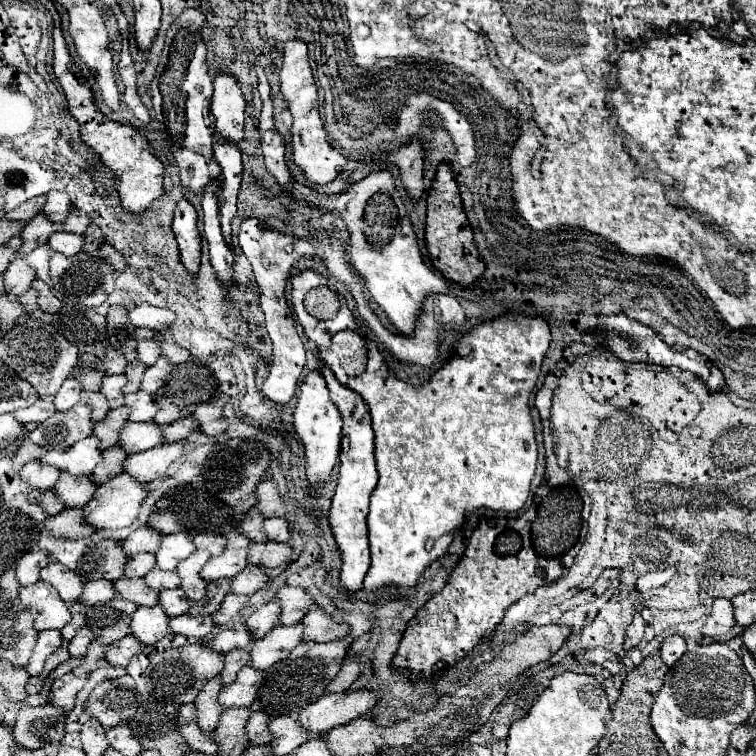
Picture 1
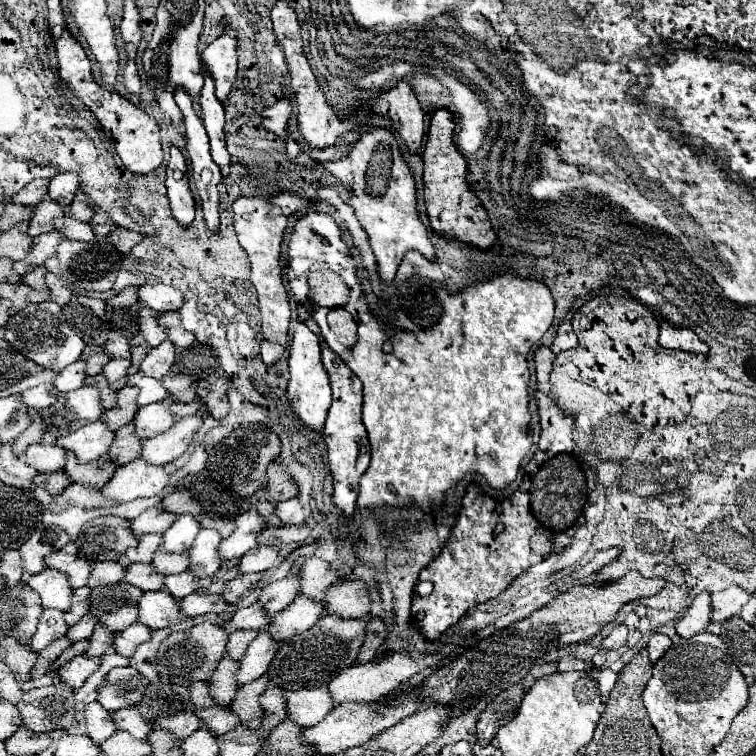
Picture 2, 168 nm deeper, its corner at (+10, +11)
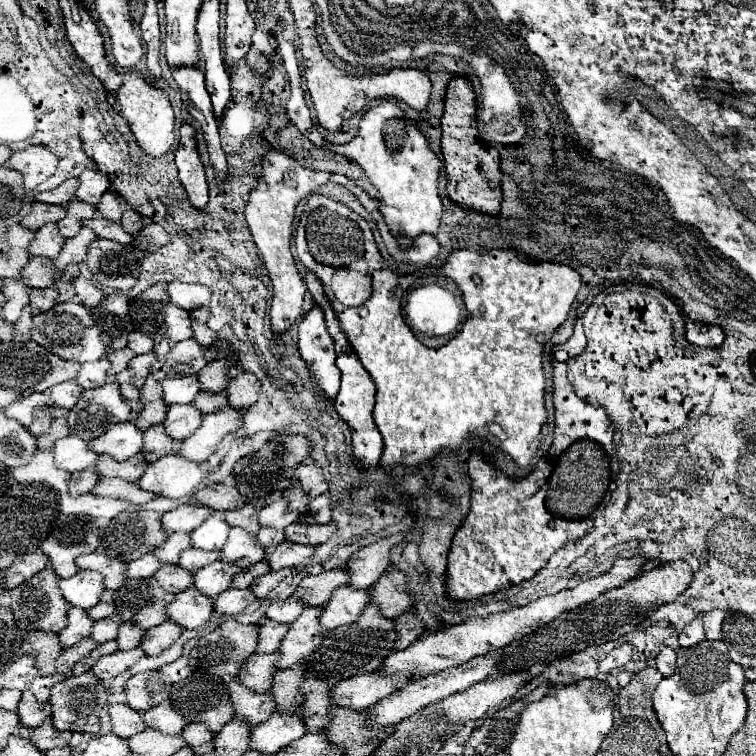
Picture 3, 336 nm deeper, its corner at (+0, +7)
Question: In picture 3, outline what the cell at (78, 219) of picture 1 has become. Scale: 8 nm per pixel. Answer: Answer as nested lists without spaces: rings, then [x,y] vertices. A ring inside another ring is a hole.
[[[110,190],[110,192],[106,192],[102,196],[102,200],[98,202],[96,208],[98,208],[98,212],[104,218],[108,218],[108,220],[120,220],[120,216],[128,208],[128,204],[126,204],[126,200],[120,194],[116,194],[116,192]]]

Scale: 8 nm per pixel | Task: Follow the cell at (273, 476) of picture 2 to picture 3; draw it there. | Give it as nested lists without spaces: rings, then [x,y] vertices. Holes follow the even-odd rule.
[[[302,462],[298,468],[296,468],[296,478],[300,482],[300,486],[308,492],[310,498],[318,496],[318,494],[324,494],[328,490],[328,480],[324,478],[324,472],[322,472],[322,466],[318,466],[316,462]]]

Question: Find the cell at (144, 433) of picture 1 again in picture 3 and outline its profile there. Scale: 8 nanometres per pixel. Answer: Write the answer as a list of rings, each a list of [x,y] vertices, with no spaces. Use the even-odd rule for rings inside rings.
[[[172,404],[164,420],[164,428],[174,440],[186,440],[200,424],[202,412],[194,404]]]

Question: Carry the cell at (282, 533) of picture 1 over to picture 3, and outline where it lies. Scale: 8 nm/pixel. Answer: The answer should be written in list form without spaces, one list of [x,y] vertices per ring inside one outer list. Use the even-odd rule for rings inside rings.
[[[322,494],[318,498],[310,500],[308,512],[314,516],[316,522],[320,524],[330,524],[332,522],[332,500],[328,494]]]

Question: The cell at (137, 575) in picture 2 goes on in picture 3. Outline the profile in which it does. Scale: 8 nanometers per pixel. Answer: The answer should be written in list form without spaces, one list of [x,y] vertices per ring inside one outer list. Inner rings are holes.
[[[164,564],[154,578],[160,582],[164,590],[172,594],[178,594],[194,584],[194,572],[186,572],[178,564]]]

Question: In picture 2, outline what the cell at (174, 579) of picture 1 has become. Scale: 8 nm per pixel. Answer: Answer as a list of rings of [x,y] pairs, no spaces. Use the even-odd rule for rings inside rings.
[[[158,550],[154,554],[154,560],[152,560],[152,566],[156,568],[156,572],[160,572],[162,576],[168,576],[168,574],[180,574],[188,568],[188,554],[182,552],[182,554],[168,554],[164,550]]]

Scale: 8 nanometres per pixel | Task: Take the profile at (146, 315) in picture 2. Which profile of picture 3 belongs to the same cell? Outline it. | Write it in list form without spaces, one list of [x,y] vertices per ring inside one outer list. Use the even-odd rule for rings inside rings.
[[[168,304],[164,308],[164,320],[166,320],[168,336],[170,336],[172,342],[180,342],[184,338],[192,338],[188,310],[184,310],[184,308],[176,306],[176,304]]]

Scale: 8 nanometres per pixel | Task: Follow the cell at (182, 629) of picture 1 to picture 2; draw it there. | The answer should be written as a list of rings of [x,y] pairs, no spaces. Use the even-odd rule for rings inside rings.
[[[190,594],[182,598],[180,602],[182,616],[186,618],[196,618],[204,614],[222,614],[226,610],[226,602],[222,596],[212,596],[212,594]]]

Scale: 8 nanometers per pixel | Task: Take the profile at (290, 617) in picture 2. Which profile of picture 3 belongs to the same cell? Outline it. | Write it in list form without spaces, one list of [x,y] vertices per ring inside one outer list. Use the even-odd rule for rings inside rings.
[[[342,586],[334,590],[332,598],[326,602],[326,610],[322,612],[322,626],[324,628],[338,628],[342,624],[352,624],[370,604],[368,590],[358,590],[352,586]]]

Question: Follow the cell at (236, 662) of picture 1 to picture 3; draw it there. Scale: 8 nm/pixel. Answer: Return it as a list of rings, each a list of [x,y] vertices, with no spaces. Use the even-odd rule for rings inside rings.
[[[268,620],[260,626],[260,638],[258,638],[258,650],[260,654],[278,652],[278,642],[282,642],[282,636],[288,632],[288,624],[278,624],[274,620]]]

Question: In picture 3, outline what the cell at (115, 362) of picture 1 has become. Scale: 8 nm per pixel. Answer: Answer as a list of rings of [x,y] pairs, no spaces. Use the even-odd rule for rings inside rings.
[[[132,332],[128,336],[128,348],[134,352],[134,354],[146,354],[154,348],[154,340],[148,336],[148,334],[142,334],[142,332]]]

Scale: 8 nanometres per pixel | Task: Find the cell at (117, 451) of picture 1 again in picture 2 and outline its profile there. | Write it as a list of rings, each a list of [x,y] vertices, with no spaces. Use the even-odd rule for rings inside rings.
[[[126,424],[124,428],[116,430],[116,440],[112,442],[112,448],[108,450],[108,458],[112,458],[112,464],[122,466],[138,458],[142,440],[134,434],[134,426]]]

